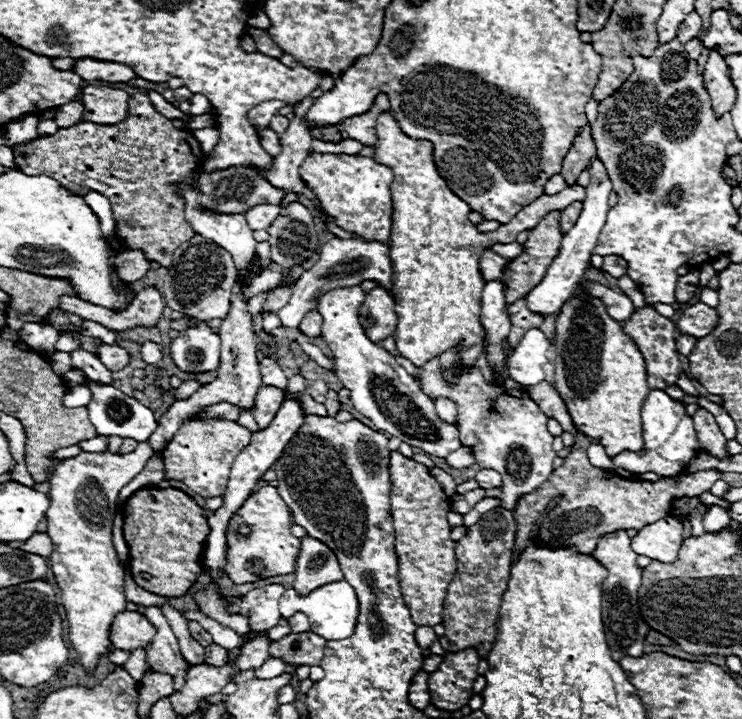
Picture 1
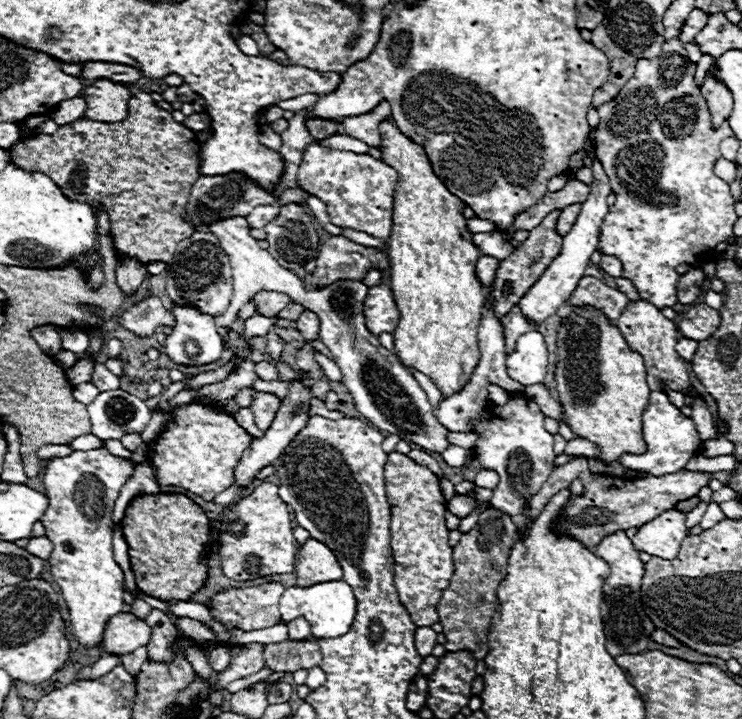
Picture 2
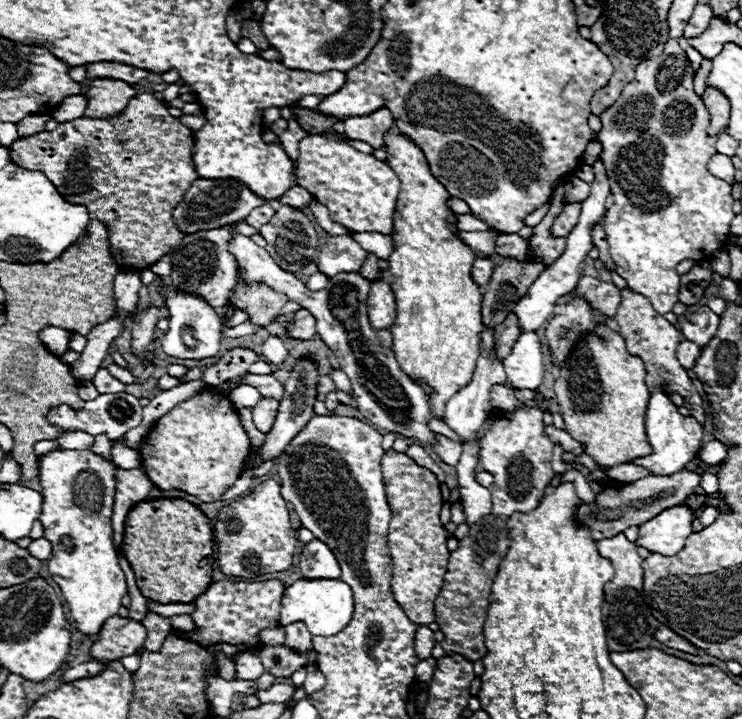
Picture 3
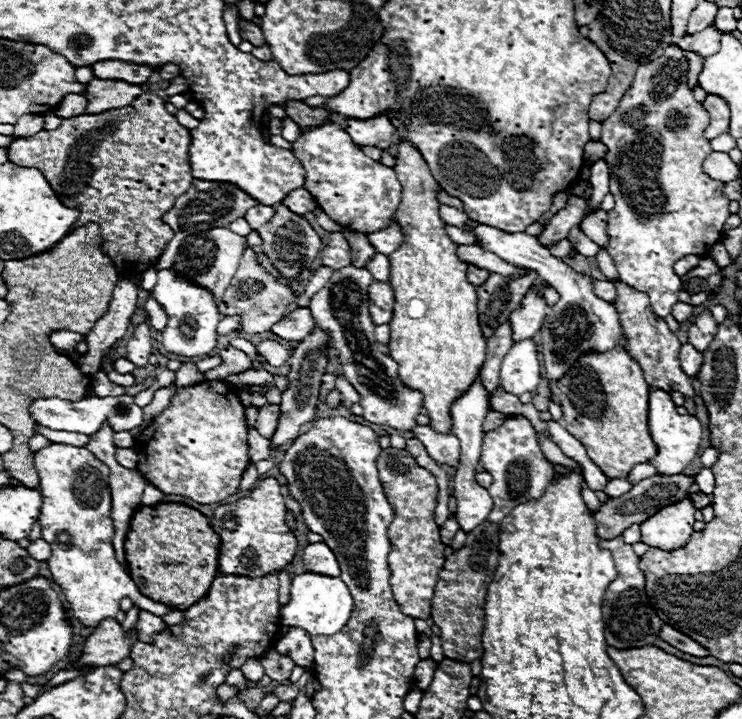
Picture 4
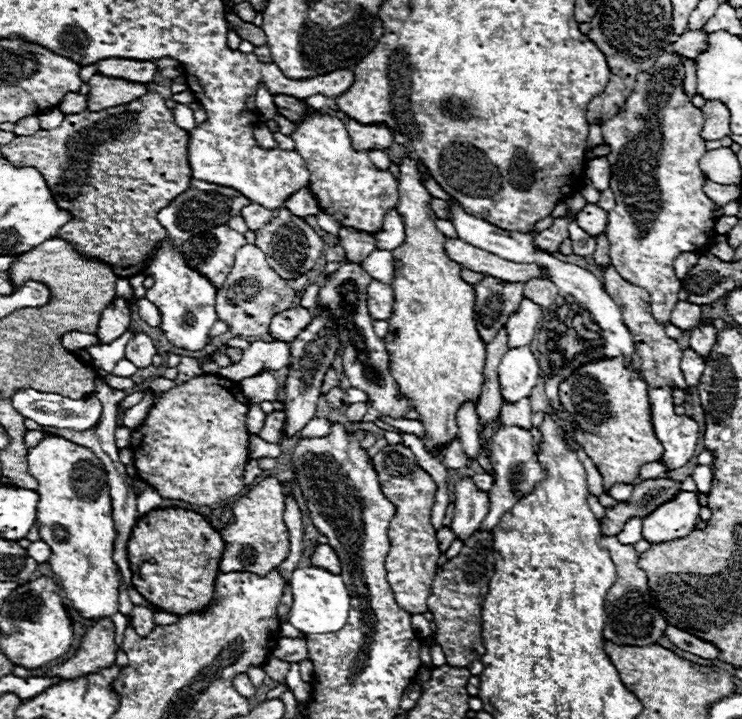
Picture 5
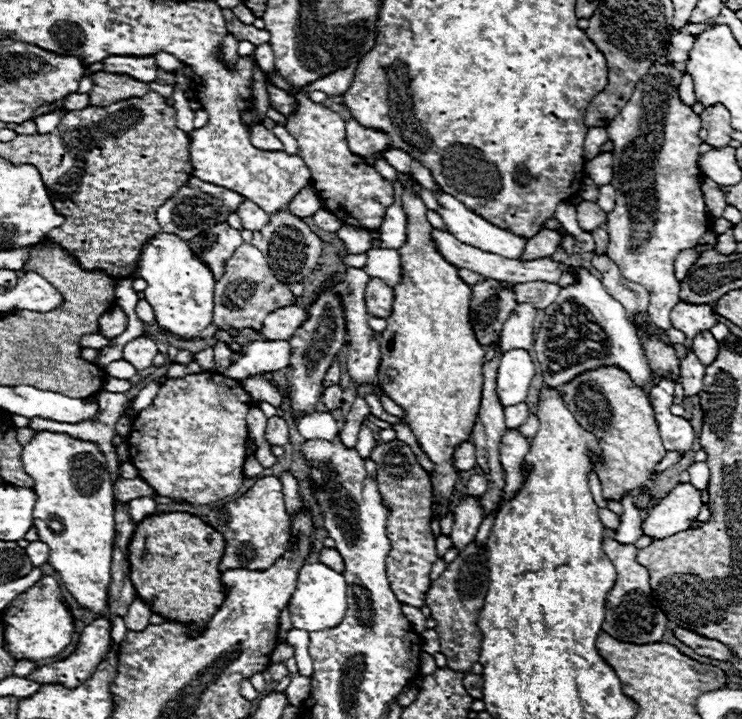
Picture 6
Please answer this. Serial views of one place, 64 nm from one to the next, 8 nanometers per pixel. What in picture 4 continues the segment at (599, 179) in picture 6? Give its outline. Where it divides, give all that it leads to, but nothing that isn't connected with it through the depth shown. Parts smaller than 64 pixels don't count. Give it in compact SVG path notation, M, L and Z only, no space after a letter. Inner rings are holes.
M596 160L596 162L590 166L592 196L586 200L586 214L592 212L592 210L600 210L602 198L610 192L610 188L608 188L608 178L610 178L608 166L606 166L602 160Z

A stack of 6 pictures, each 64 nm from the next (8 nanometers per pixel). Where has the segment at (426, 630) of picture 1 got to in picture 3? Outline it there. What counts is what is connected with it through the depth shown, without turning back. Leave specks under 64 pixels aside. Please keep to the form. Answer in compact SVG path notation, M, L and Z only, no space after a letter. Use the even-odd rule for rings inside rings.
M420 626L416 632L416 654L420 654L420 660L426 660L434 648L434 632L428 626Z

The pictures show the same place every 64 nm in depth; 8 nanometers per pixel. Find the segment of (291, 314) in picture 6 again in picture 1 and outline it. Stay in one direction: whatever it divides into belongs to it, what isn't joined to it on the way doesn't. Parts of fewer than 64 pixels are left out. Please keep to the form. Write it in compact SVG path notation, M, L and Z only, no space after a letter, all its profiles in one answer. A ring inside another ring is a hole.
M310 310L310 312L304 316L304 320L300 322L298 328L300 328L302 334L306 334L306 336L310 336L310 338L320 336L320 332L322 332L322 316L320 316L320 312L318 312L318 310Z

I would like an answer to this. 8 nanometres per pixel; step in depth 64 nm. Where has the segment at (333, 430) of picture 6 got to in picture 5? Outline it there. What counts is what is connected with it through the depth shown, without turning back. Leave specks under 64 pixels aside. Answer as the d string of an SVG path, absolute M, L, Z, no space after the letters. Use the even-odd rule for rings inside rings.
M312 418L312 422L304 426L304 432L300 432L300 436L326 436L328 432L330 432L330 420Z

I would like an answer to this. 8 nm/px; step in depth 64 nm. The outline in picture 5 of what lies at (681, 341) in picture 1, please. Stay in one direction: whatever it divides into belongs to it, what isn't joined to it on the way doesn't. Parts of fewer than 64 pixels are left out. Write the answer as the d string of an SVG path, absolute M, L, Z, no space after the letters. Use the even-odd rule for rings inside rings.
M686 348L682 352L682 372L684 372L684 378L690 388L700 382L704 366L706 366L706 360L700 354L696 354L692 348Z

